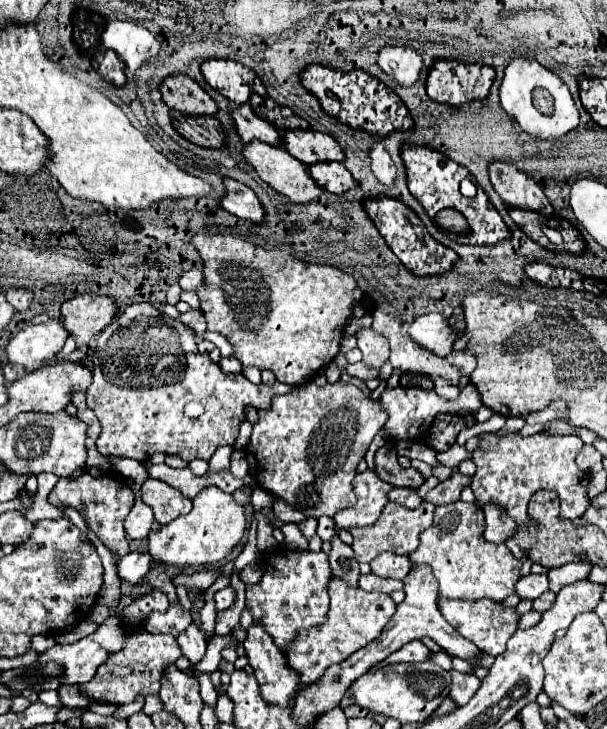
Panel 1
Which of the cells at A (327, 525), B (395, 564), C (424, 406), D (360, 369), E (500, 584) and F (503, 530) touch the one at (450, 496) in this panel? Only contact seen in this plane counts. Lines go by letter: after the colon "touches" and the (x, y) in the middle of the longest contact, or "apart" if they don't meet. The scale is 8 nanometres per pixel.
A: apart
B: apart
C: apart
D: apart
E: touches (447, 503)
F: apart

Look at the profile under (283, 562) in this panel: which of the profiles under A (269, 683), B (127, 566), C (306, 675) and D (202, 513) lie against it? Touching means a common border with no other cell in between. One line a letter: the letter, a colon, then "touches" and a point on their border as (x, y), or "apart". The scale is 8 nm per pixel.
A: touches (269, 634)
B: apart
C: touches (314, 625)
D: apart

